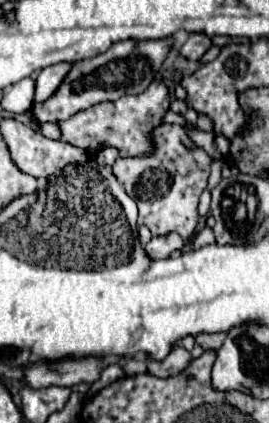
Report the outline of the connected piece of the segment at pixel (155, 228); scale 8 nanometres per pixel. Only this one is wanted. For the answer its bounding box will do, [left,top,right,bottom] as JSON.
[112,125,212,239]

